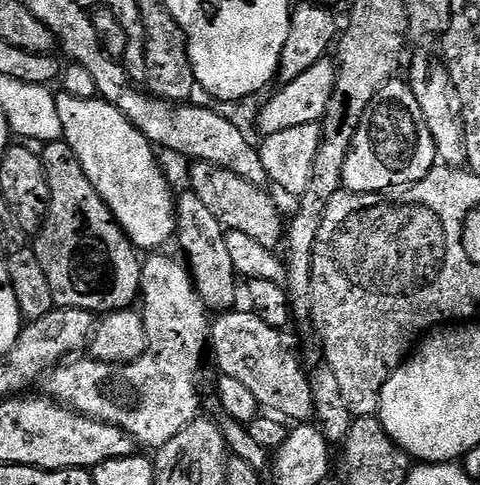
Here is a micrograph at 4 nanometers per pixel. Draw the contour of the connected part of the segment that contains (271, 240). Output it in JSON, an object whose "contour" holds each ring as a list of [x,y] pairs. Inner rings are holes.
{"contour":[[[196,161],[190,167],[192,168],[190,192],[195,193],[197,199],[201,199],[201,203],[205,203],[205,208],[212,215],[217,215],[217,223],[221,223],[224,229],[250,235],[266,249],[278,250],[284,244],[285,213],[283,217],[278,203],[273,198],[266,197],[260,186],[253,185],[241,179],[239,175],[233,175],[231,171],[225,171],[204,161]]]}

